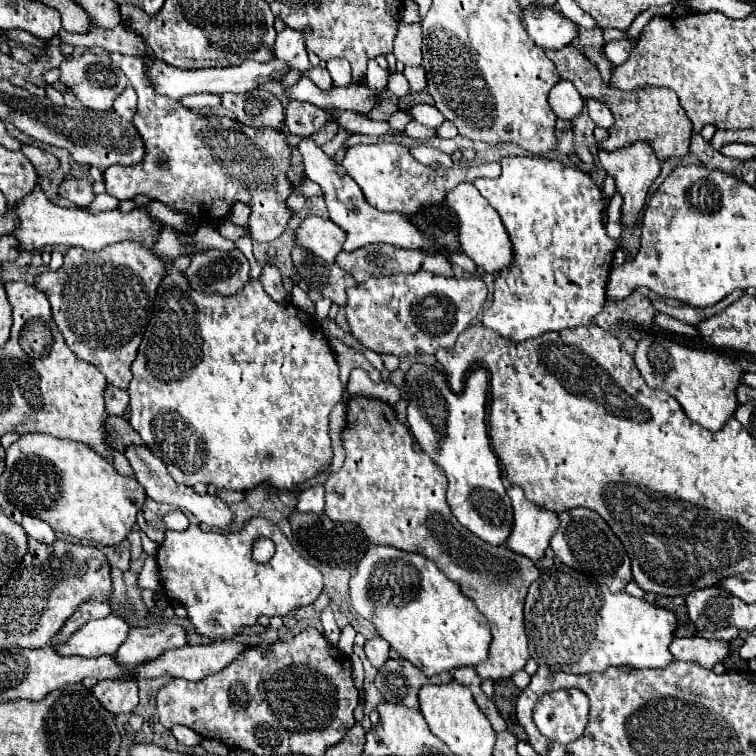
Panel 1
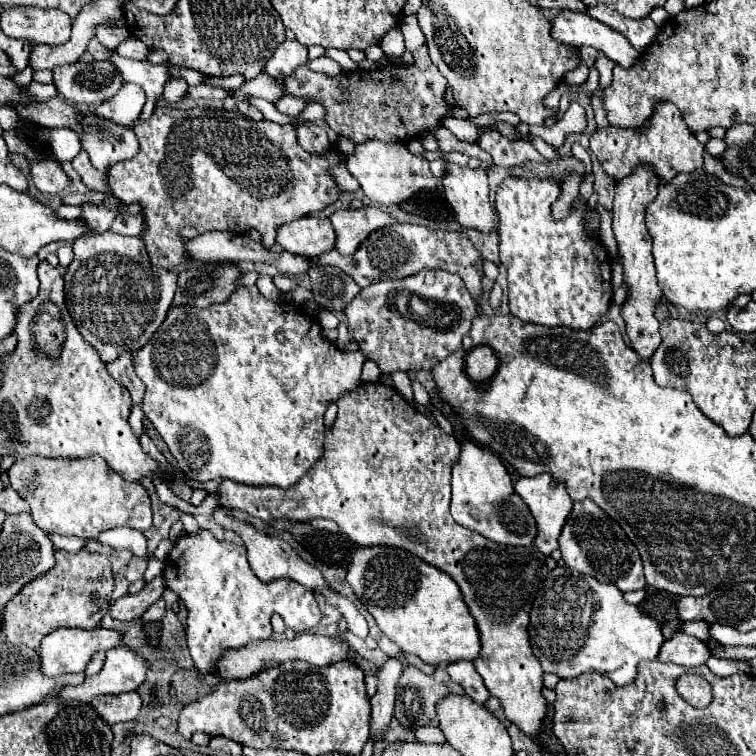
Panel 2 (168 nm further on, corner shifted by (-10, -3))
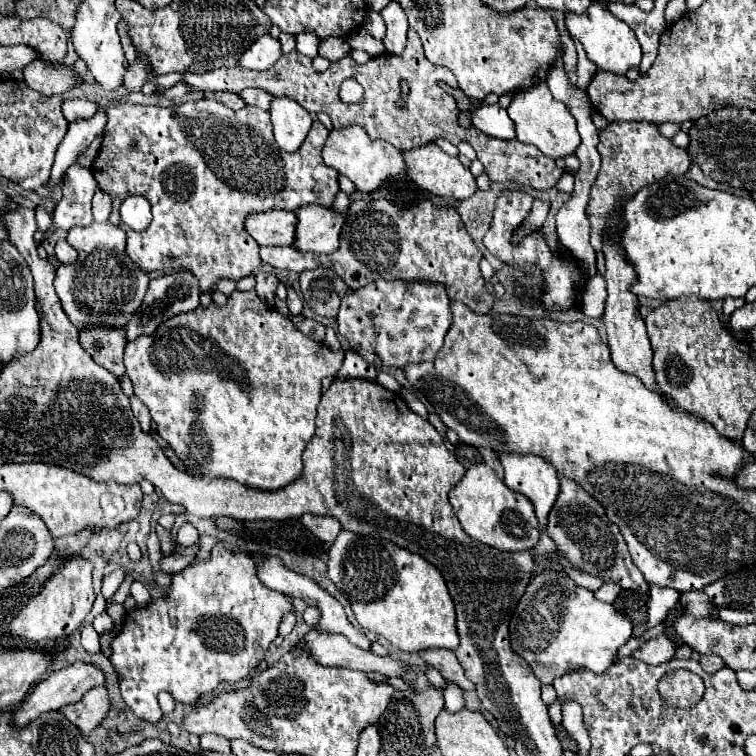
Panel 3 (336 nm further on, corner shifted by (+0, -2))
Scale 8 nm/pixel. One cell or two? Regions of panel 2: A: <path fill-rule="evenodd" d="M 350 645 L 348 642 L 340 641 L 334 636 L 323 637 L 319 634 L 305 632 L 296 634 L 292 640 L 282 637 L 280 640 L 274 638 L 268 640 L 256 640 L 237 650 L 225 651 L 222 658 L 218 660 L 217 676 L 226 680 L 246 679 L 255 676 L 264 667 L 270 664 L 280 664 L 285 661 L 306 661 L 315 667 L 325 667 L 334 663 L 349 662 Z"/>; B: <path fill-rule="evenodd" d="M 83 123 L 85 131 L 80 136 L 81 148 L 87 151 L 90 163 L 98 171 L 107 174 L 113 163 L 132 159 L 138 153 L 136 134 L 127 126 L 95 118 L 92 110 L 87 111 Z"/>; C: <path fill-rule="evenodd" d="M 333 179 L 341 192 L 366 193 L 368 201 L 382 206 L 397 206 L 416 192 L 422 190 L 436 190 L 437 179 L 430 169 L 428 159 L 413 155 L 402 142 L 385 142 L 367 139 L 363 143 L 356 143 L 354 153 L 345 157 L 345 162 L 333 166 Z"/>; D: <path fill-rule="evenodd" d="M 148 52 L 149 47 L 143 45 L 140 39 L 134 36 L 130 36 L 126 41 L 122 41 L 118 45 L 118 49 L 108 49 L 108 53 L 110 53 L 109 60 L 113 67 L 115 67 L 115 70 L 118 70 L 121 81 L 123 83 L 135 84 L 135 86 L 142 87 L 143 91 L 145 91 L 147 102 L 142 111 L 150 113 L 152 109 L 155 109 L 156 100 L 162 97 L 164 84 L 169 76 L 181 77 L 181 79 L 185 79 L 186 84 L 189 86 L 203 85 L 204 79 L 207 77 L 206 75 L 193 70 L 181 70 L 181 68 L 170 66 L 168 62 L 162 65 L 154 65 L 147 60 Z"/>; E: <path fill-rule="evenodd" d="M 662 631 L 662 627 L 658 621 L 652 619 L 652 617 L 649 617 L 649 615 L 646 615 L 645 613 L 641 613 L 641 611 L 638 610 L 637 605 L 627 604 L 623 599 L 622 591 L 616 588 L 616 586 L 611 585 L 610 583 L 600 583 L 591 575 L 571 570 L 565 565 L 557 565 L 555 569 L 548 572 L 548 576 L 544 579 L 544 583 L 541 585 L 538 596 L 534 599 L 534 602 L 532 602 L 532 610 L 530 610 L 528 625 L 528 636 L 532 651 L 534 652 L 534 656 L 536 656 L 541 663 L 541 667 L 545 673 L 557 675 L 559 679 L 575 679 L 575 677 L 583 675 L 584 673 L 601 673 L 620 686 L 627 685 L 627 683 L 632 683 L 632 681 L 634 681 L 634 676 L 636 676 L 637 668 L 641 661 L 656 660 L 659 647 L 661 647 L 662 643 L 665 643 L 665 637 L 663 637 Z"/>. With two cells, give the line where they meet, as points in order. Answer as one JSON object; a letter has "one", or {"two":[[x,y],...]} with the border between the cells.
{"A":"one","B":"one","C":{"two":[[345,162],[344,166],[359,183],[360,192]]},"D":{"two":[[117,49],[116,51],[121,56],[146,60]]},"E":"one"}

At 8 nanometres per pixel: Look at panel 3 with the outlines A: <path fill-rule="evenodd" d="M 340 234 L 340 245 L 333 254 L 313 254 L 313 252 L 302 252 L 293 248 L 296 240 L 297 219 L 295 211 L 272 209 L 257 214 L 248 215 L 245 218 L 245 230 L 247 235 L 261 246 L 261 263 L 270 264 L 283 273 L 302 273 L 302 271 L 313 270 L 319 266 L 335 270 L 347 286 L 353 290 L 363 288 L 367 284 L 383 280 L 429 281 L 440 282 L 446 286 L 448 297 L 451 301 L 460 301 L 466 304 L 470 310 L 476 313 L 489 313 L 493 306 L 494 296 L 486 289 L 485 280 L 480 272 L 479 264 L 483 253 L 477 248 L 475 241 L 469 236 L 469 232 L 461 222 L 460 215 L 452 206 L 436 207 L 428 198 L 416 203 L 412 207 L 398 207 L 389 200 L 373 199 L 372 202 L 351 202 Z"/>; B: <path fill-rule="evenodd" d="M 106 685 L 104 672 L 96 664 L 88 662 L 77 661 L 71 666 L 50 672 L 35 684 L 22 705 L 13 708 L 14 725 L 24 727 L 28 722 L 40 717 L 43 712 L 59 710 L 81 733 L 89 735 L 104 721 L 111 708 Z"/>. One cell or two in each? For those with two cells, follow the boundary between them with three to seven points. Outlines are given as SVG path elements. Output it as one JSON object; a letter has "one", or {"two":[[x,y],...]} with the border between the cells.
{"A":{"two":[[261,246],[289,245],[292,247]]},"B":{"two":[[104,687],[92,687],[74,703],[62,705],[58,709]]}}

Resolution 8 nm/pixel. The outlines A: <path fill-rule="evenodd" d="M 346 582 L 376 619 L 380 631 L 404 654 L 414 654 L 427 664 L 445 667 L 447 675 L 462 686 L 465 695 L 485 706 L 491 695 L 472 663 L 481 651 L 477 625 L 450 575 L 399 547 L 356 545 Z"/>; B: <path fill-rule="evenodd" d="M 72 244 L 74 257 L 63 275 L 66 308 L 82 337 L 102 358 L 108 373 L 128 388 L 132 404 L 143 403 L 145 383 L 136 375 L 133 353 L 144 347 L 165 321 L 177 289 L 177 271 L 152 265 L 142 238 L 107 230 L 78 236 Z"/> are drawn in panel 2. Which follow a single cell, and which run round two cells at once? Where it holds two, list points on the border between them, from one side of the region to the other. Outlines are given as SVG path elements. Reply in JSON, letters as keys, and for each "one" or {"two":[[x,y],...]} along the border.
{"A":{"two":[[471,661],[460,659],[444,666]]},"B":{"two":[[132,353],[127,348],[124,349],[105,364]]}}

